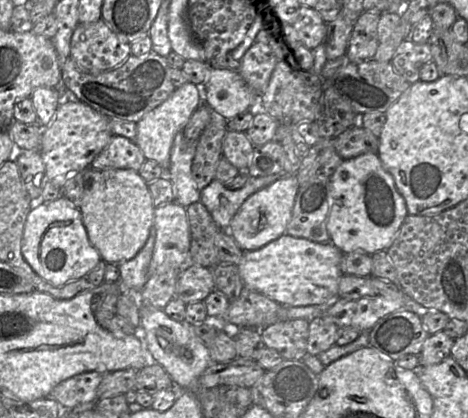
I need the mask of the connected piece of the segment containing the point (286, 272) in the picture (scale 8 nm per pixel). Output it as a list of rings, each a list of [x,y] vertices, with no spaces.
[[[288,234],[281,235],[264,247],[243,252],[238,264],[244,287],[259,292],[285,307],[329,304],[338,296],[342,277],[340,263],[343,253],[332,243],[315,243]]]

